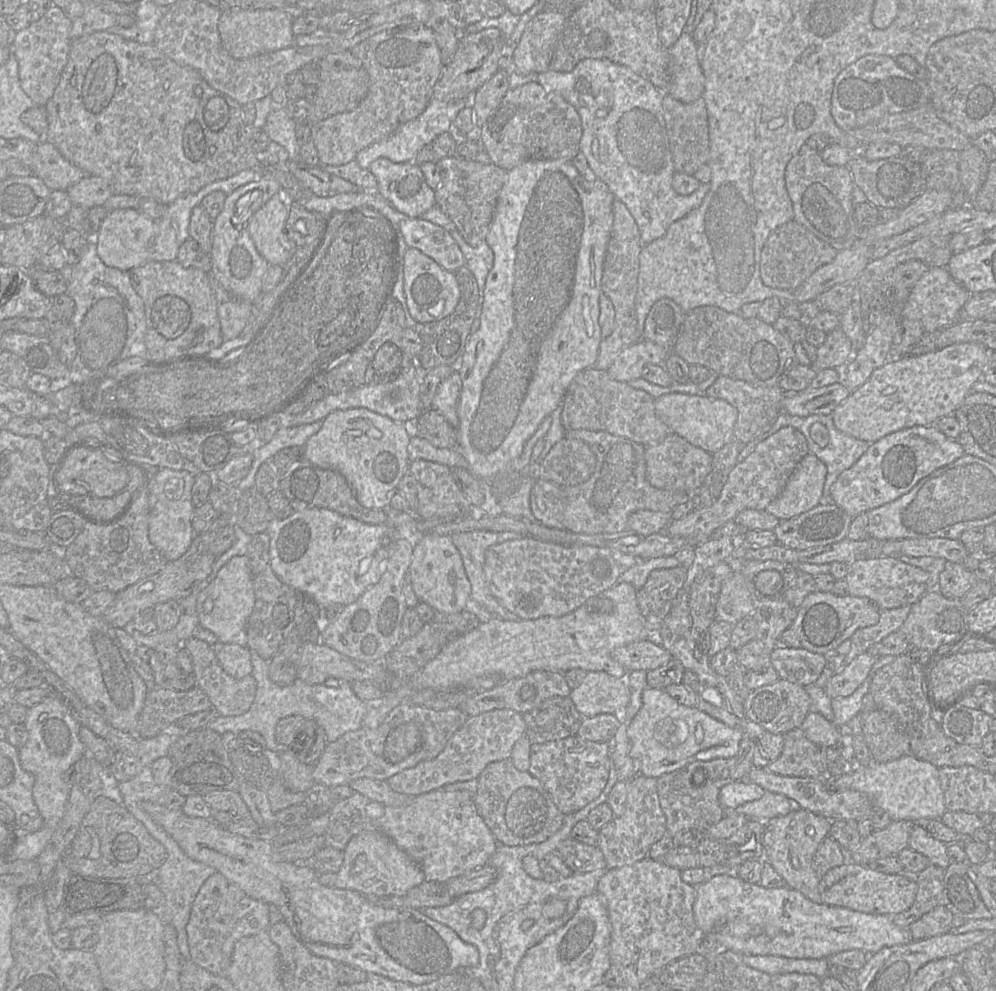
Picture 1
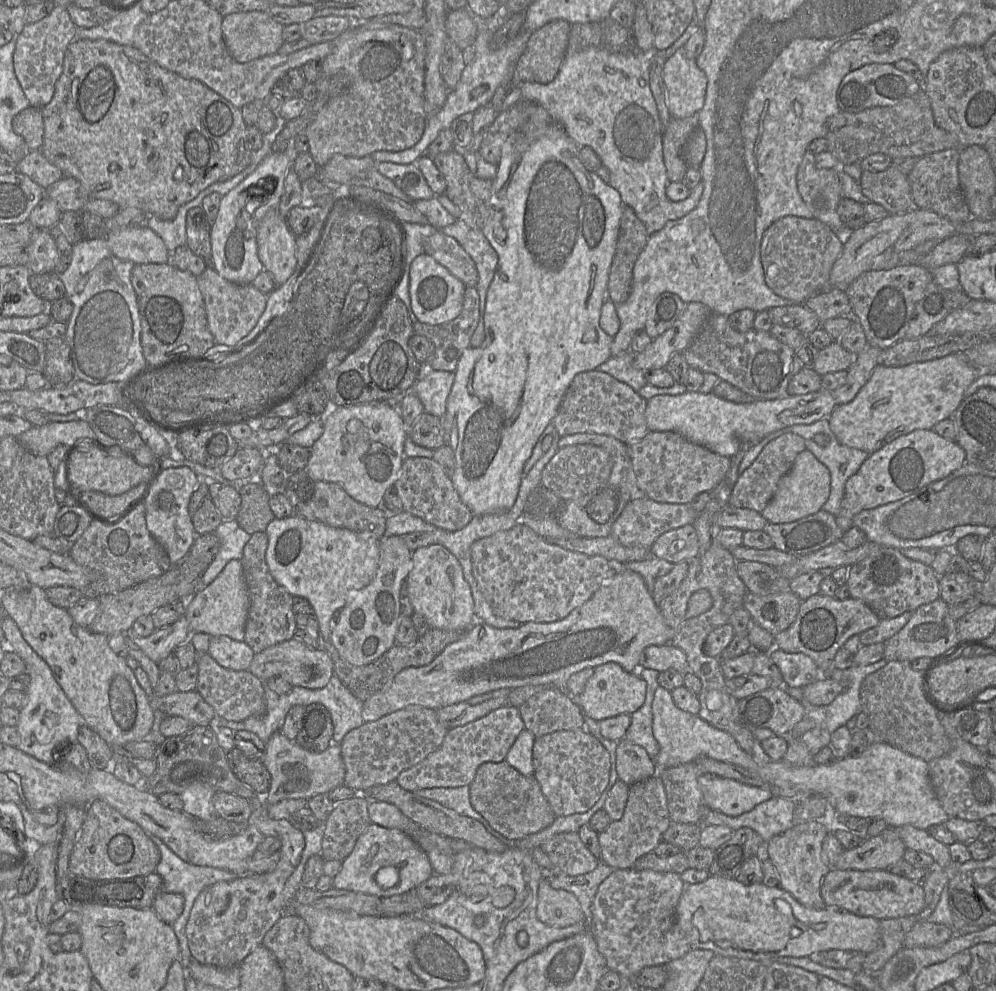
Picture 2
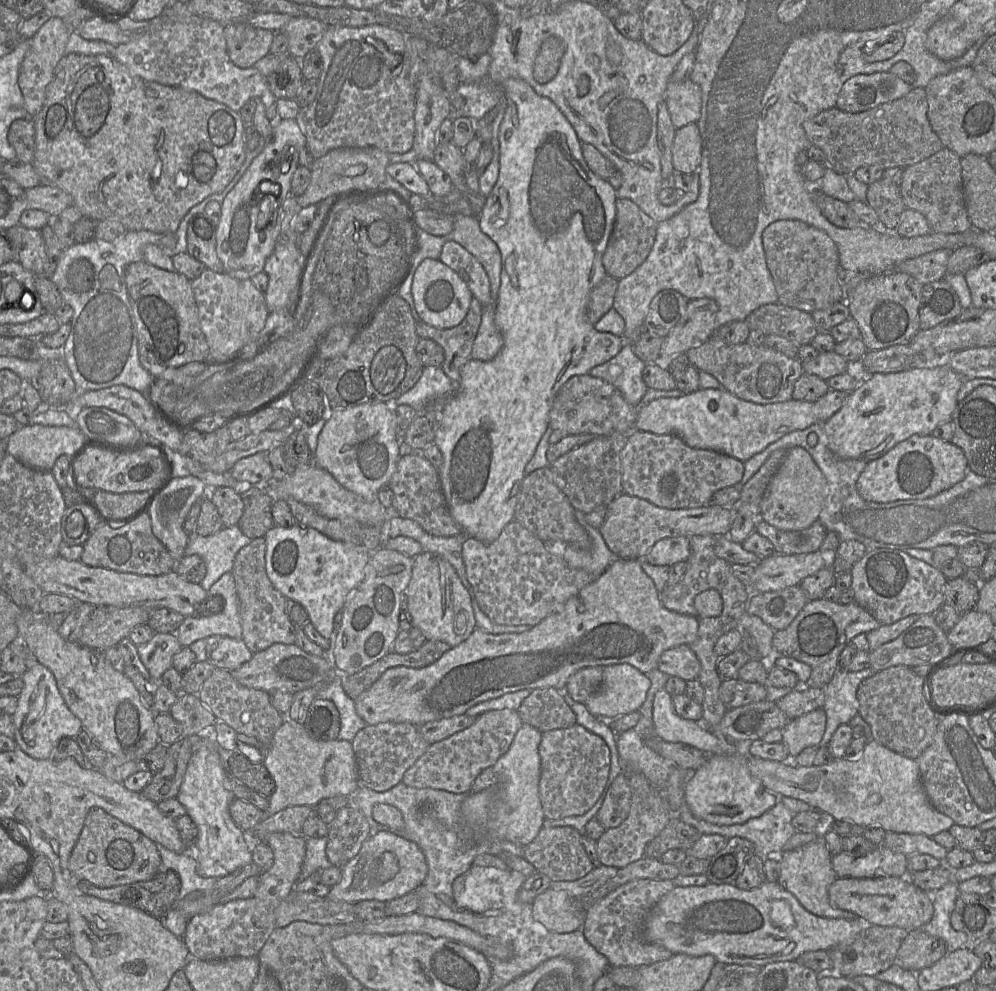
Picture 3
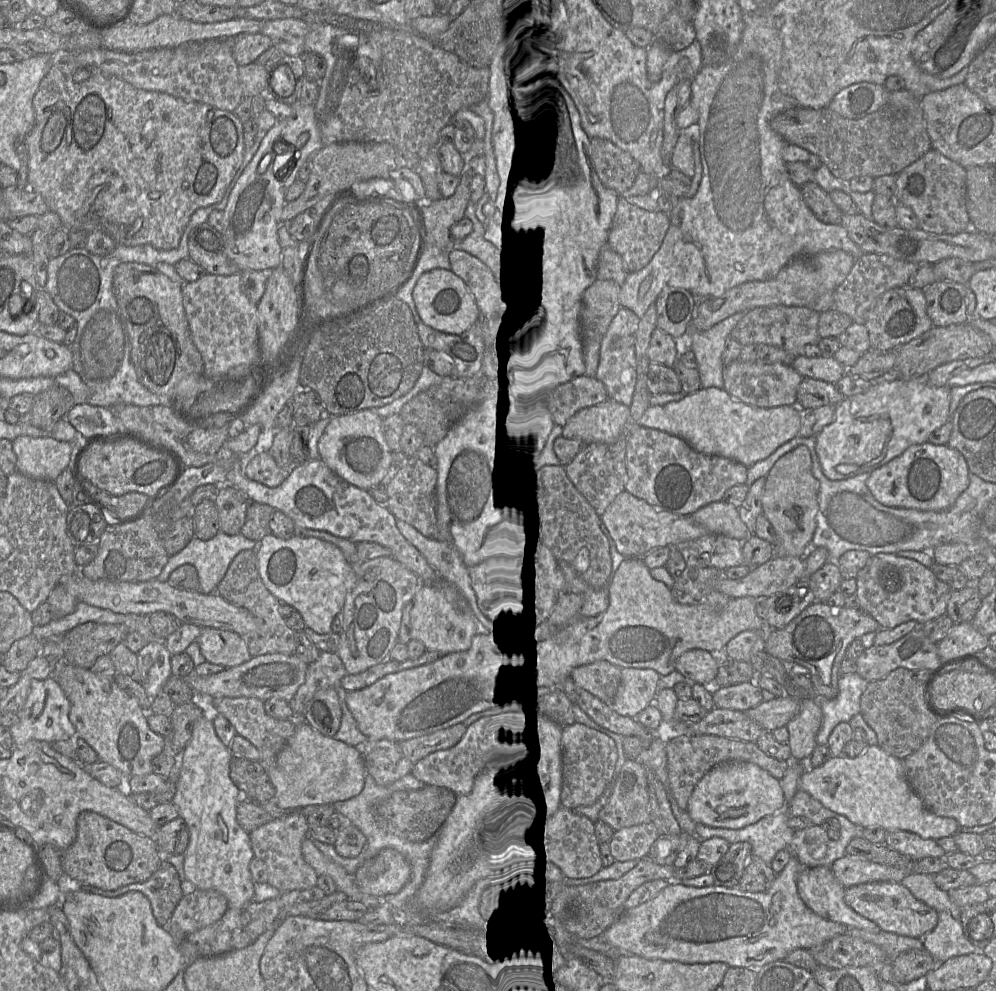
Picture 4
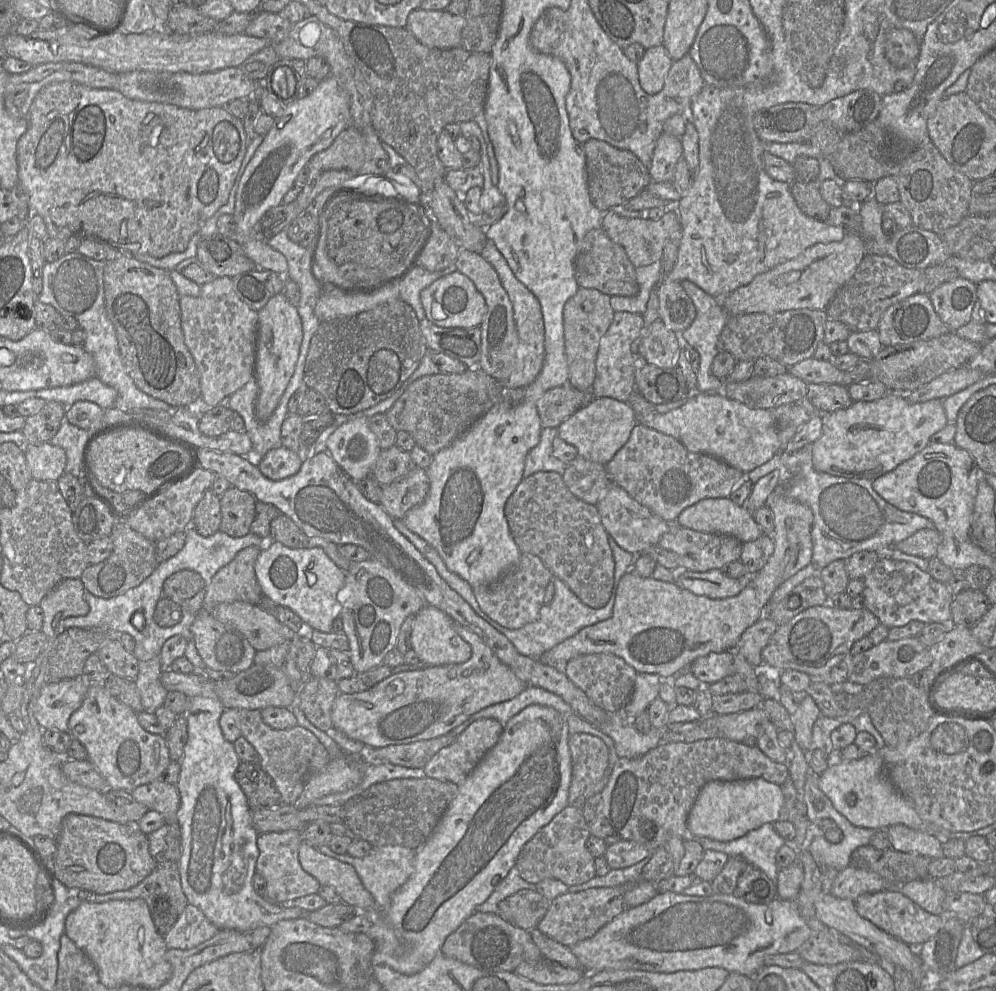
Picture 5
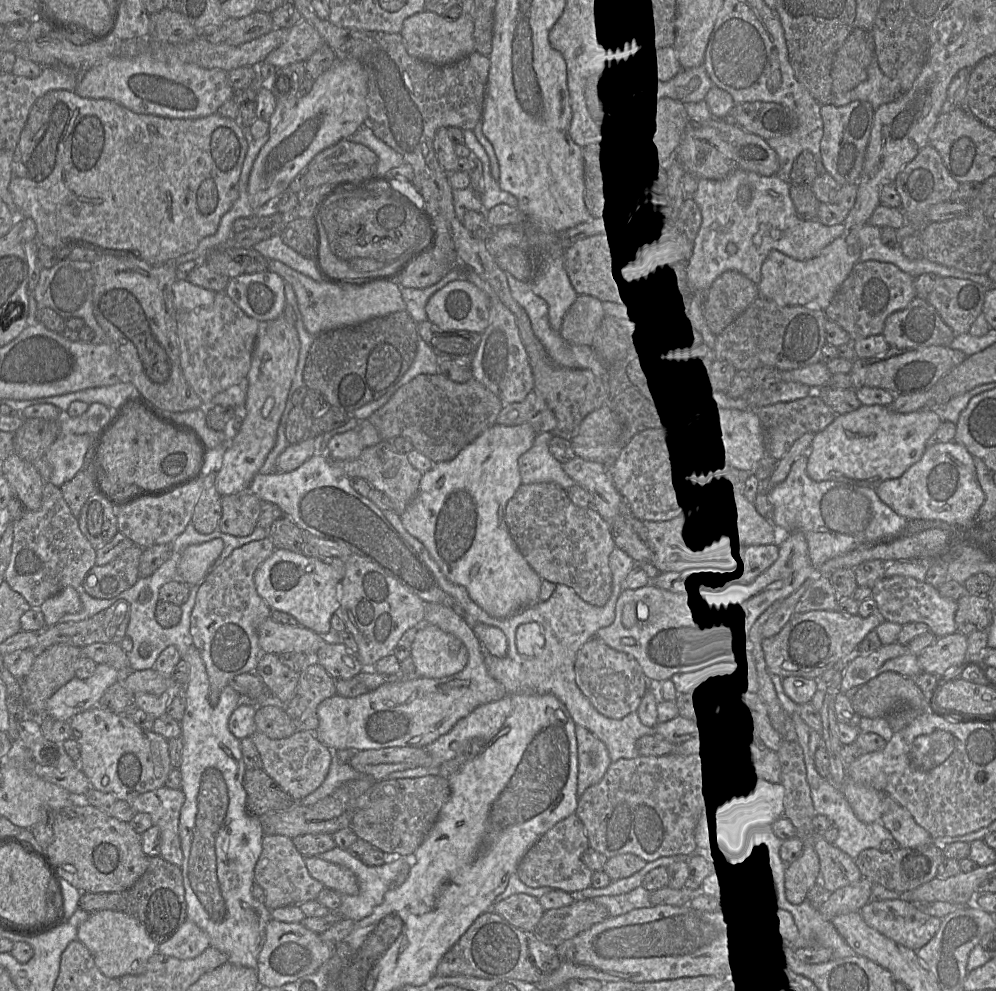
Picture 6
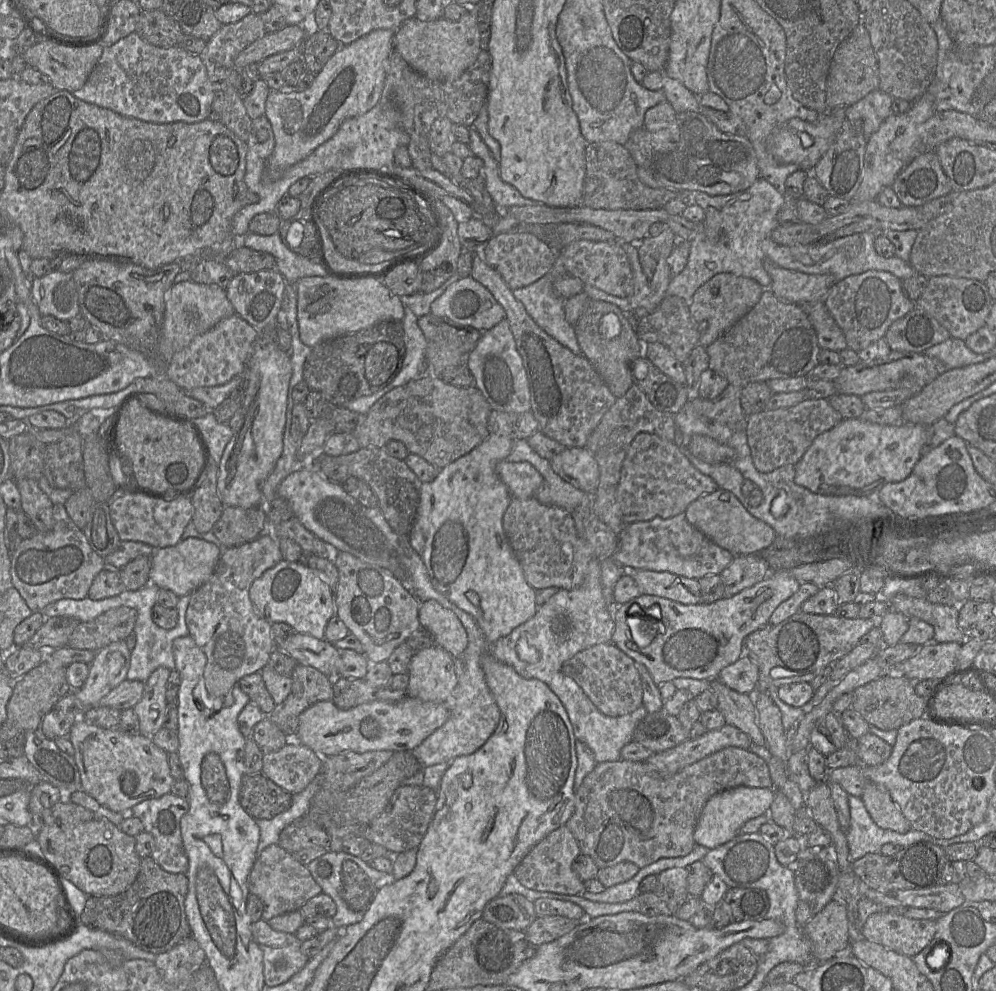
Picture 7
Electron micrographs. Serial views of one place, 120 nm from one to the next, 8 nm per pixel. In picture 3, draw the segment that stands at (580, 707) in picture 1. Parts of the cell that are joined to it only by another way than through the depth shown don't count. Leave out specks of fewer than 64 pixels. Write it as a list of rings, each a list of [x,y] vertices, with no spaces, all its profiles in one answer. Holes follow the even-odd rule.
[[[630,664],[605,666],[599,688],[584,702],[597,718],[613,720],[637,711],[644,703],[651,681]]]

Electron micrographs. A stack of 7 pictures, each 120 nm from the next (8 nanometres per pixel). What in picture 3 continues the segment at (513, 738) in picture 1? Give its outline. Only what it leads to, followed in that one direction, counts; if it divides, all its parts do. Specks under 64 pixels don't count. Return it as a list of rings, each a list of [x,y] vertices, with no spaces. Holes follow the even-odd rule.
[[[504,708],[487,711],[478,716],[468,728],[429,745],[424,754],[404,773],[401,782],[415,788],[468,794],[475,778],[486,768],[493,767],[506,753],[522,725],[517,710]]]

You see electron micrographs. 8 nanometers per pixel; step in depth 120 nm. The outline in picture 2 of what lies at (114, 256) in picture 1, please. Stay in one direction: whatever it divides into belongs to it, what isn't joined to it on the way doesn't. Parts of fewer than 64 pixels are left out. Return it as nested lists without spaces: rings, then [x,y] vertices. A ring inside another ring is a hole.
[[[145,224],[111,230],[106,240],[112,253],[134,264],[167,263],[170,251],[162,238]]]

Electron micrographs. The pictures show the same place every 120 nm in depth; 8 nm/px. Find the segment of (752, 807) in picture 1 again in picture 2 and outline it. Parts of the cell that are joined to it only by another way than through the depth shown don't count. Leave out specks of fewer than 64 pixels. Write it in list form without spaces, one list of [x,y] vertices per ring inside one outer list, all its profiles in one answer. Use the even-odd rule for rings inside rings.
[[[773,796],[739,816],[728,816],[706,809],[703,826],[722,825],[733,831],[740,828],[751,828],[761,836],[766,844],[774,836],[794,826],[795,807],[795,800]]]

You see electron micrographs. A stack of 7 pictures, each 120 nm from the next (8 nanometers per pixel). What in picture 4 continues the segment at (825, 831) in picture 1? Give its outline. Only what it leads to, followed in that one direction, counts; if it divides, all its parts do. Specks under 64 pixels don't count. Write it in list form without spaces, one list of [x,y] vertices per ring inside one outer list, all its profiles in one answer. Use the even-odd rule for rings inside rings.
[[[830,867],[803,868],[797,879],[797,891],[804,904],[819,917],[845,925],[848,928],[882,931],[877,924],[861,916],[849,907],[845,900],[845,887],[835,878]]]

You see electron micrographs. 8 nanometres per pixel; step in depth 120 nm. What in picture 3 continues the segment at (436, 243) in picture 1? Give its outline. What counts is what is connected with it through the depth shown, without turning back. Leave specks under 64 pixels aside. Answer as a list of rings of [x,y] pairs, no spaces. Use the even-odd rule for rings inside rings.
[[[447,241],[442,247],[440,261],[465,281],[473,298],[476,298],[482,307],[491,303],[489,277],[481,263],[464,247],[457,242]]]

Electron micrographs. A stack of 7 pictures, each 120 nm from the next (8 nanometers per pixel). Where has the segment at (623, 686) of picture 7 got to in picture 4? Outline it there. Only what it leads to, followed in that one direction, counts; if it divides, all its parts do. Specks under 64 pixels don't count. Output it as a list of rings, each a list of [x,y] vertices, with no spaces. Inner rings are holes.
[[[605,660],[574,668],[569,679],[579,688],[608,703],[615,695],[621,680],[621,667]]]

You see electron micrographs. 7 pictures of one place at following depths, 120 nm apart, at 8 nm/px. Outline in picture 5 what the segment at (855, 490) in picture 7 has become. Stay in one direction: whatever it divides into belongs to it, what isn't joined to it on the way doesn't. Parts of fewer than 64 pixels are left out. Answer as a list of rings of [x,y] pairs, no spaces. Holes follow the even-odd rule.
[[[888,392],[878,400],[855,401],[847,408],[823,413],[822,433],[812,444],[813,467],[833,476],[874,481],[923,450],[930,443],[931,436],[947,424],[943,401],[940,399],[911,403],[902,394]]]

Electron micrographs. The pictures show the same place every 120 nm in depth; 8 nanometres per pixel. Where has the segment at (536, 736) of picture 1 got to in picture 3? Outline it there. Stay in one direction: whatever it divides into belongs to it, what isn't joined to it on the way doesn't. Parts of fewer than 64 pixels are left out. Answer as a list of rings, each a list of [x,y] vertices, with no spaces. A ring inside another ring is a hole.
[[[552,687],[533,689],[517,709],[523,724],[542,733],[576,724],[576,715],[566,703],[564,694],[565,691]]]

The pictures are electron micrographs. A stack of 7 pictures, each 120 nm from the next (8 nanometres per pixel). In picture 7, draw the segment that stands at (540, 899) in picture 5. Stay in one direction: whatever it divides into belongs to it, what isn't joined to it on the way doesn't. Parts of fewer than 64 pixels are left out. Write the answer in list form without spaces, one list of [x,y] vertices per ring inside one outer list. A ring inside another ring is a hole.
[[[519,894],[495,897],[482,912],[486,922],[520,932],[524,932],[536,918],[534,903]]]

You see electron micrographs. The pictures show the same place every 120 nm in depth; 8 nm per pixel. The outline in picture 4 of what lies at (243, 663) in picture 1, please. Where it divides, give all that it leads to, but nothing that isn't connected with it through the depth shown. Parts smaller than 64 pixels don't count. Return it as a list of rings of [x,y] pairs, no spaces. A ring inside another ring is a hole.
[[[203,627],[197,642],[206,662],[225,668],[238,666],[252,658],[246,642],[230,630]]]

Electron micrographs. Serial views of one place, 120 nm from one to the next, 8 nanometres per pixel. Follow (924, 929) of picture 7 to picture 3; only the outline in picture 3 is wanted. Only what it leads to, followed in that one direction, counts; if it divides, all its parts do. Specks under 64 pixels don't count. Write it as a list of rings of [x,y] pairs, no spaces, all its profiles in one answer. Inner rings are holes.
[[[838,877],[829,886],[828,896],[833,908],[854,913],[866,925],[899,927],[908,932],[921,929],[934,913],[932,893],[916,887],[907,877]]]

